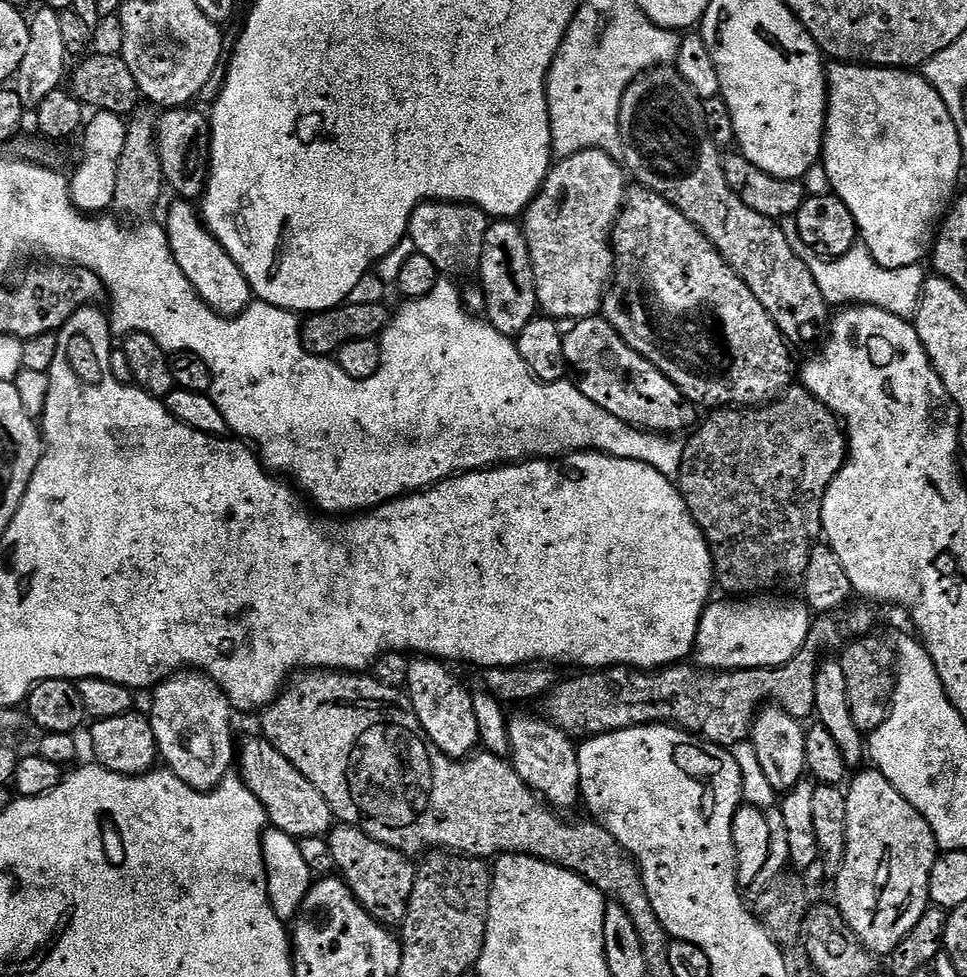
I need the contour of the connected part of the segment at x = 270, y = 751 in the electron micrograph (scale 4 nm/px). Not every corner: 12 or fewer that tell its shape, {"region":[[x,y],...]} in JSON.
{"region":[[269,740],[238,752],[244,784],[286,834],[327,837],[332,806]]}

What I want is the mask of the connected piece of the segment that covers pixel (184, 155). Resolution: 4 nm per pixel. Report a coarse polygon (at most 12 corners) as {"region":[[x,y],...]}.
{"region":[[169,107],[156,145],[167,187],[189,202],[208,187],[212,125]]}

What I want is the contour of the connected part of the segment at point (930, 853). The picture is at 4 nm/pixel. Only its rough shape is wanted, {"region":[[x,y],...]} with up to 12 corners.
{"region":[[879,770],[851,777],[835,907],[891,954],[930,907],[926,818]]}

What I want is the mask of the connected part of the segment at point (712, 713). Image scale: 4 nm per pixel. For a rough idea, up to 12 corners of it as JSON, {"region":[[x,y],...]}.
{"region":[[817,615],[776,668],[588,670],[543,715],[573,738],[670,724],[732,750],[773,702],[815,713]]}

